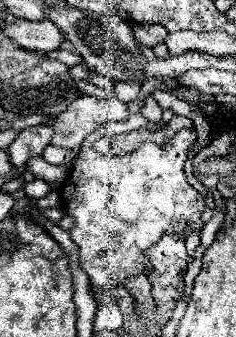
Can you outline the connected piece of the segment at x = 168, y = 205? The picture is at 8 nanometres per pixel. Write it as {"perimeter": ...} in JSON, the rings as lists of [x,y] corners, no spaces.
{"perimeter":[[[180,130],[174,134],[170,144],[166,146],[156,146],[152,142],[146,142],[140,150],[114,156],[114,146],[106,146],[108,140],[114,138],[100,138],[94,140],[92,144],[82,144],[80,154],[74,158],[74,168],[60,188],[60,196],[66,208],[66,214],[74,218],[74,226],[70,228],[70,236],[74,244],[78,246],[80,254],[80,268],[88,274],[90,278],[90,294],[104,294],[106,290],[114,286],[124,286],[126,280],[132,276],[150,276],[152,274],[152,264],[146,256],[146,250],[154,246],[166,232],[174,232],[184,238],[188,238],[192,232],[202,230],[202,210],[206,208],[206,198],[194,190],[184,174],[184,162],[188,148],[196,144],[196,132]]]}

